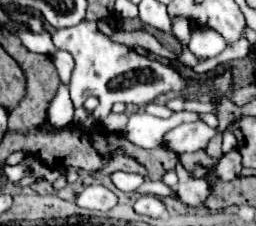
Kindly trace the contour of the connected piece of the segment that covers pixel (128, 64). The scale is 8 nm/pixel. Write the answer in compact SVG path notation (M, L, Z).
M82 21L76 27L58 29L52 37L54 37L54 45L58 49L68 51L76 61L76 67L70 79L70 99L74 109L78 109L86 97L94 95L100 101L96 109L98 121L110 113L114 103L146 105L154 101L160 93L166 93L166 91L182 93L184 87L188 85L188 81L184 81L176 69L162 65L150 57L138 55L134 49L122 47L120 43L114 43L112 39L102 35L96 27L96 21Z

